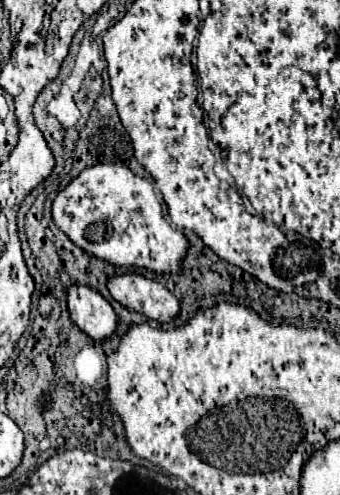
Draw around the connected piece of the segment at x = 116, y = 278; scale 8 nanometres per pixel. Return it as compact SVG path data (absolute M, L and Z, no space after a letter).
M114 274L106 286L116 302L158 322L172 320L180 310L178 300L164 284L142 274Z

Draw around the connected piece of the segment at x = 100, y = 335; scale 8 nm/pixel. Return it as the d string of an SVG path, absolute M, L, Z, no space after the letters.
M72 284L66 290L66 304L70 318L80 330L84 330L94 340L104 340L116 330L116 312L108 300L104 300L96 290Z

